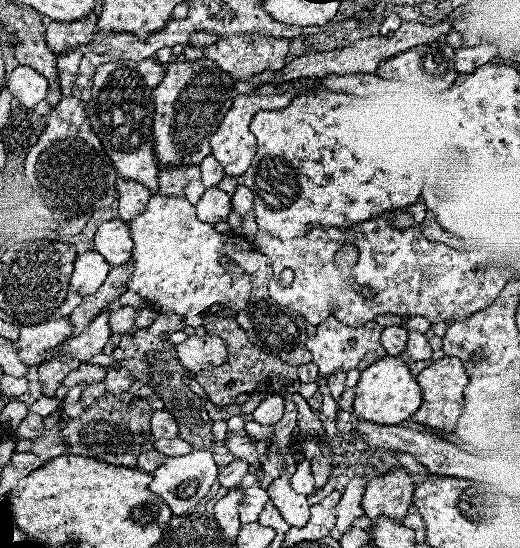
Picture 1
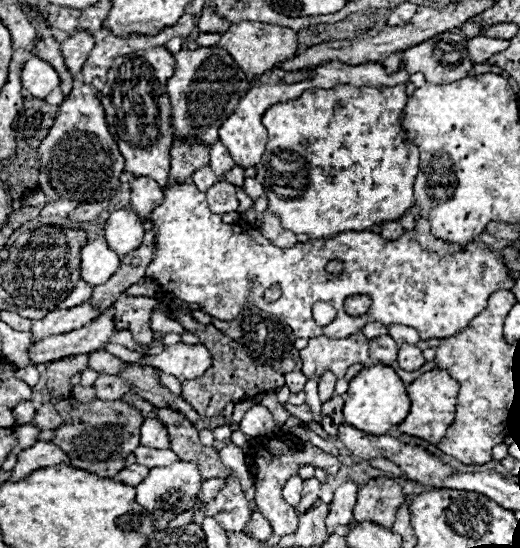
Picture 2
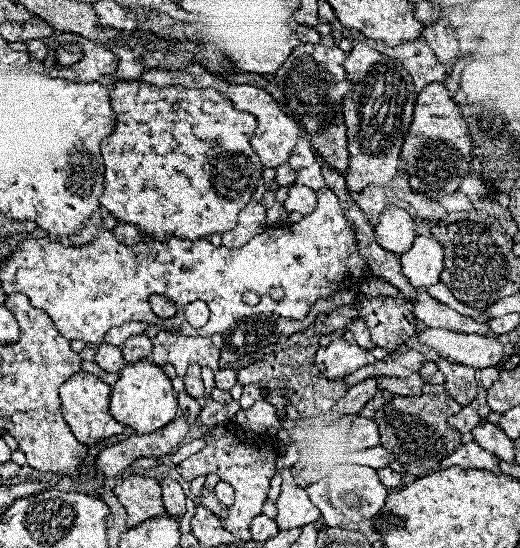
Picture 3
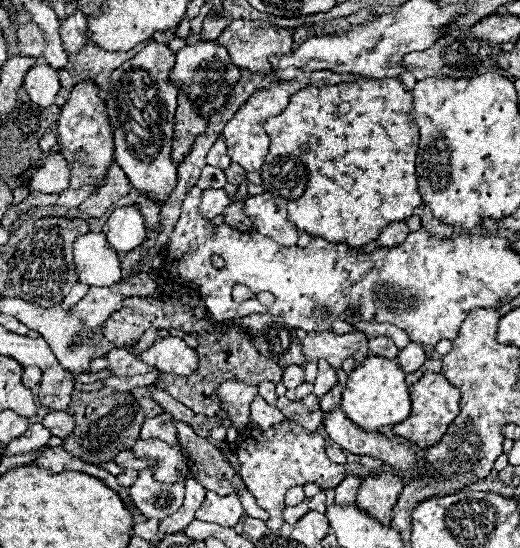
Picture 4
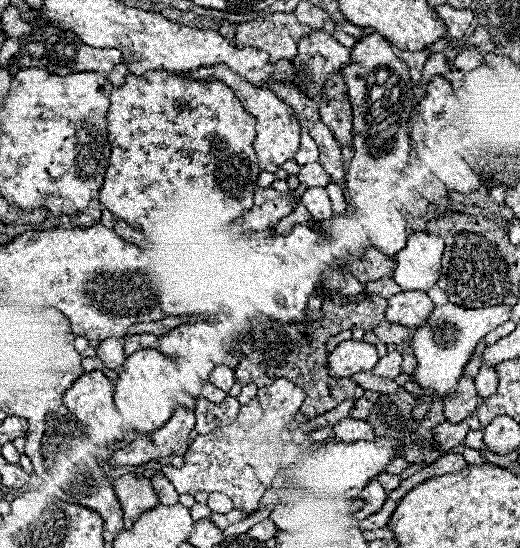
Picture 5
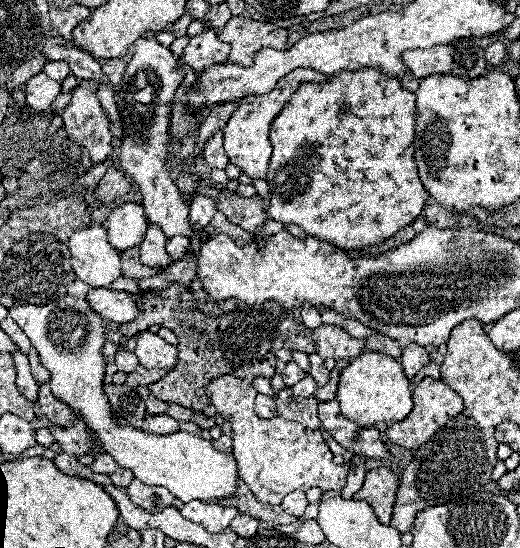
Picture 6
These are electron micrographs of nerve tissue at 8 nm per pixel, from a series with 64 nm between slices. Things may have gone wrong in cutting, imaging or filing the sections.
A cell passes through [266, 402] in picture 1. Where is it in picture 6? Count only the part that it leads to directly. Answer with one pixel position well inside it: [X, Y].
[266, 406]

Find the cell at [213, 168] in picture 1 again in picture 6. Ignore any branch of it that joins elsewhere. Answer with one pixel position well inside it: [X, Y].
[213, 152]

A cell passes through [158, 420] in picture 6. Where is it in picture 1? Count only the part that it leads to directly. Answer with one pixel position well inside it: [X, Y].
[164, 425]

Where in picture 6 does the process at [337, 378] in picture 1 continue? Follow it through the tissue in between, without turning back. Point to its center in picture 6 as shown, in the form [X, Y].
[322, 376]

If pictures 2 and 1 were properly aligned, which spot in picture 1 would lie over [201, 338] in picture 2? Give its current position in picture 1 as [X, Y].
[212, 328]

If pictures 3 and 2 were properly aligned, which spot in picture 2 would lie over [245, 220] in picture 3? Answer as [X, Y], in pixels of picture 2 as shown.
[274, 220]

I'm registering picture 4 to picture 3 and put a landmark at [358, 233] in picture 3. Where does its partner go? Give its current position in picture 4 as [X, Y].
[161, 233]

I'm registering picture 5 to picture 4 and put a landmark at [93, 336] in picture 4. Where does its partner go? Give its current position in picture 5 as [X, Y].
[421, 340]

